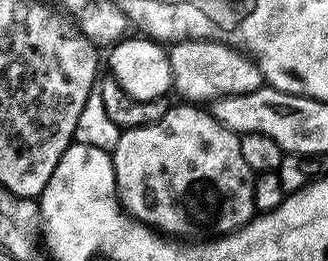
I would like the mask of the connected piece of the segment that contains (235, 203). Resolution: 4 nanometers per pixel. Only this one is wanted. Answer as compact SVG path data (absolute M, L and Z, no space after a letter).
M177 102L167 110L167 114L163 114L163 118L159 118L159 122L155 122L151 126L143 126L142 128L126 128L120 133L121 136L117 140L117 145L111 148L113 158L113 169L115 170L115 178L117 179L117 199L120 200L121 206L133 208L133 212L137 212L138 216L144 216L147 220L153 220L153 223L164 224L167 228L181 229L188 231L191 227L211 226L213 228L230 228L235 224L249 223L255 215L253 207L253 199L255 198L255 190L253 189L253 181L255 173L251 170L251 166L247 166L247 161L243 159L243 150L241 149L241 136L232 132L227 126L223 126L214 118L212 111L203 109L193 102Z

